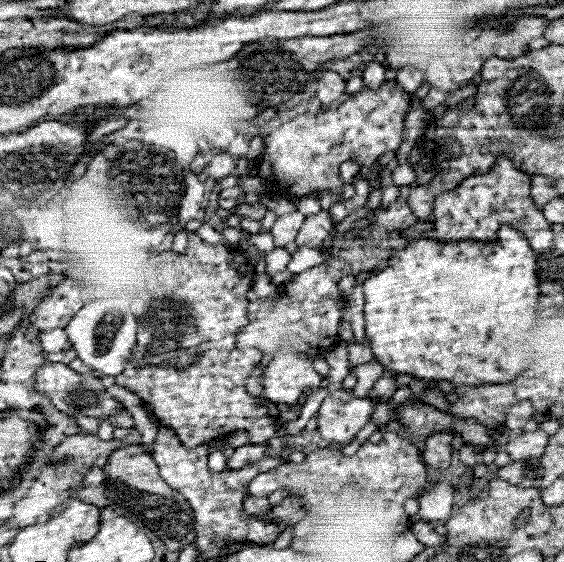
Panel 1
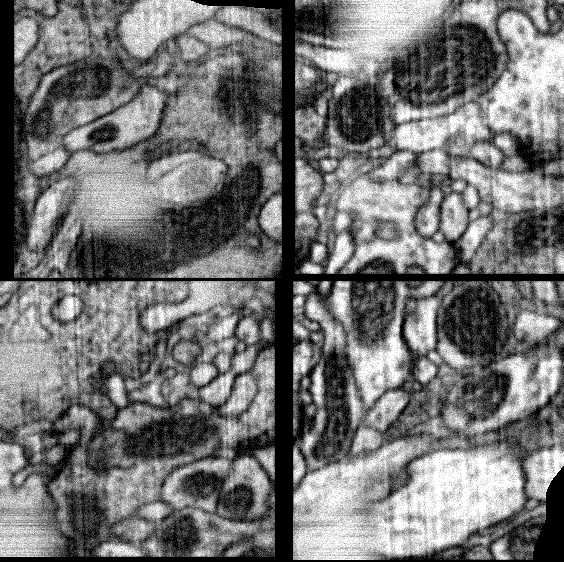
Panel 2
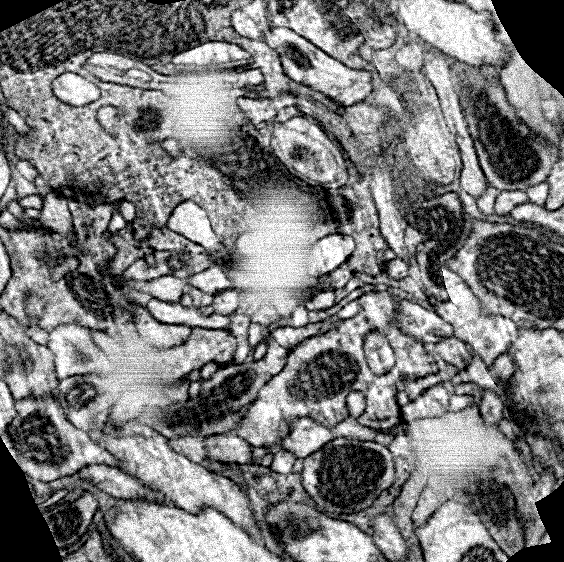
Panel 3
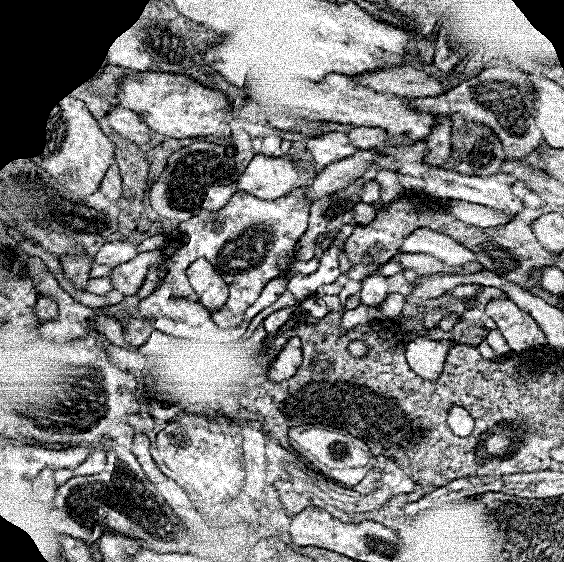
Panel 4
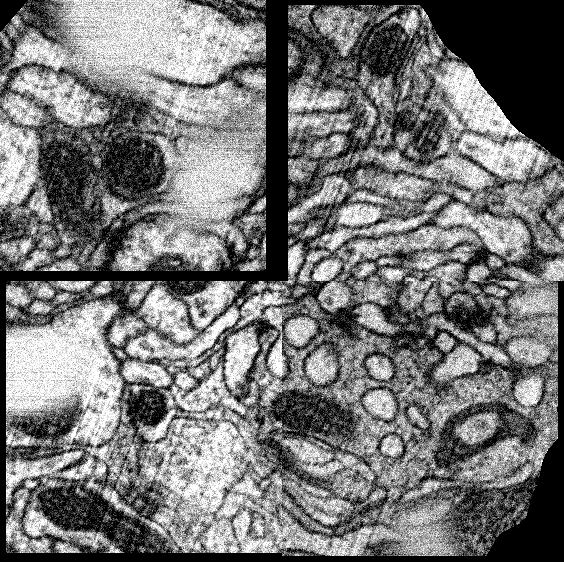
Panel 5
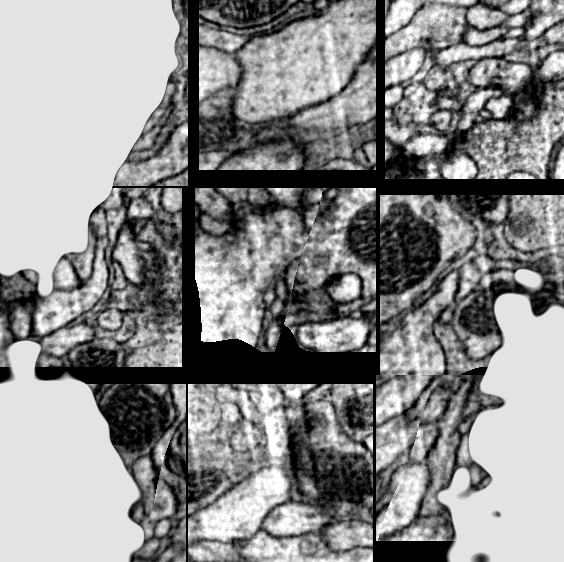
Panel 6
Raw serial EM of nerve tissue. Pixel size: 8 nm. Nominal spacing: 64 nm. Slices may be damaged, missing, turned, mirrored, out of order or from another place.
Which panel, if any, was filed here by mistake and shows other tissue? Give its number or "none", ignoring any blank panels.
1

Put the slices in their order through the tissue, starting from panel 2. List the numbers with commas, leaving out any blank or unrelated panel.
2, 3, 4, 6, 5

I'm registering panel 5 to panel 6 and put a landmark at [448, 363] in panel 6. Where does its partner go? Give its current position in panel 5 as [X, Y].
[10, 519]

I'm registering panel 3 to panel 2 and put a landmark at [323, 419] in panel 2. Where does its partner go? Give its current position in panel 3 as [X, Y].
[189, 401]

